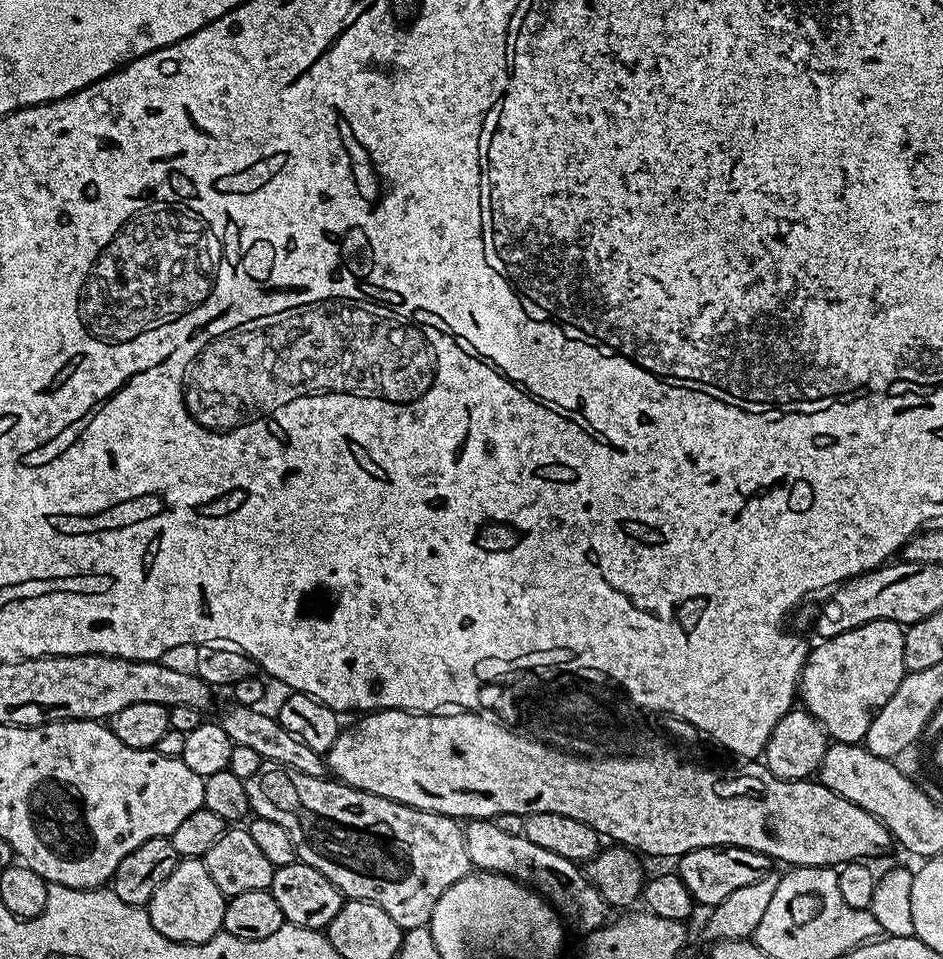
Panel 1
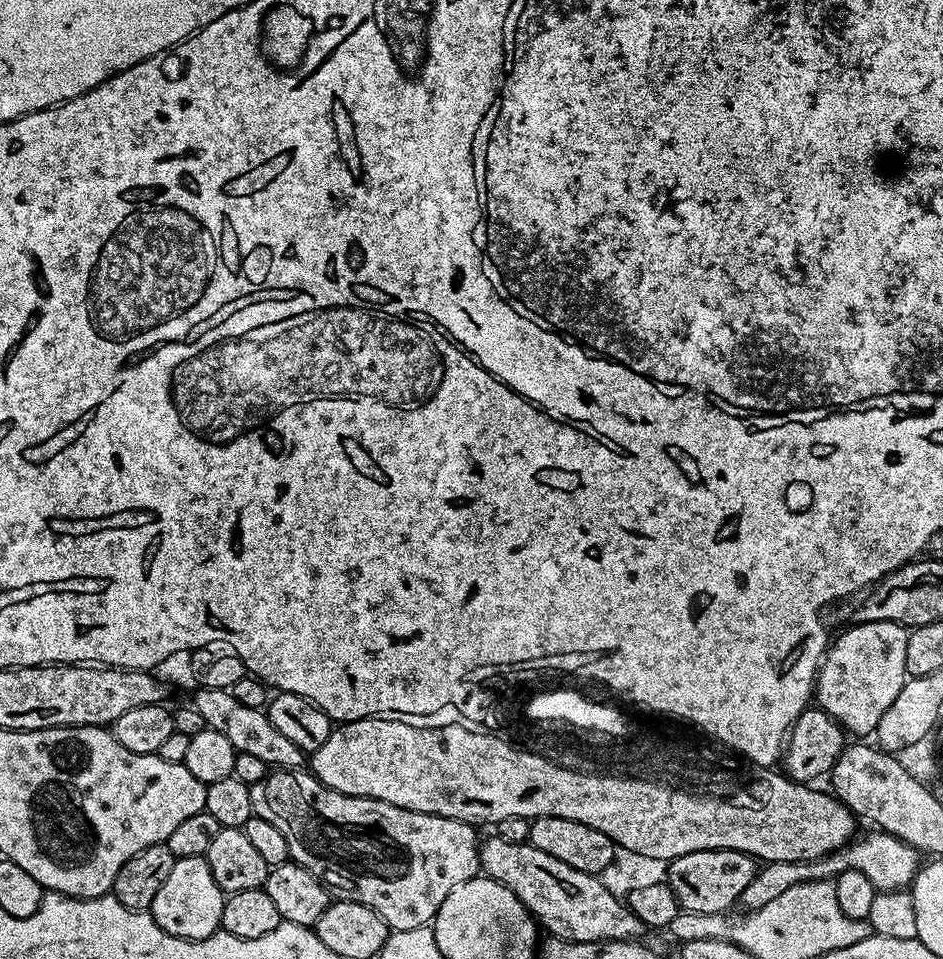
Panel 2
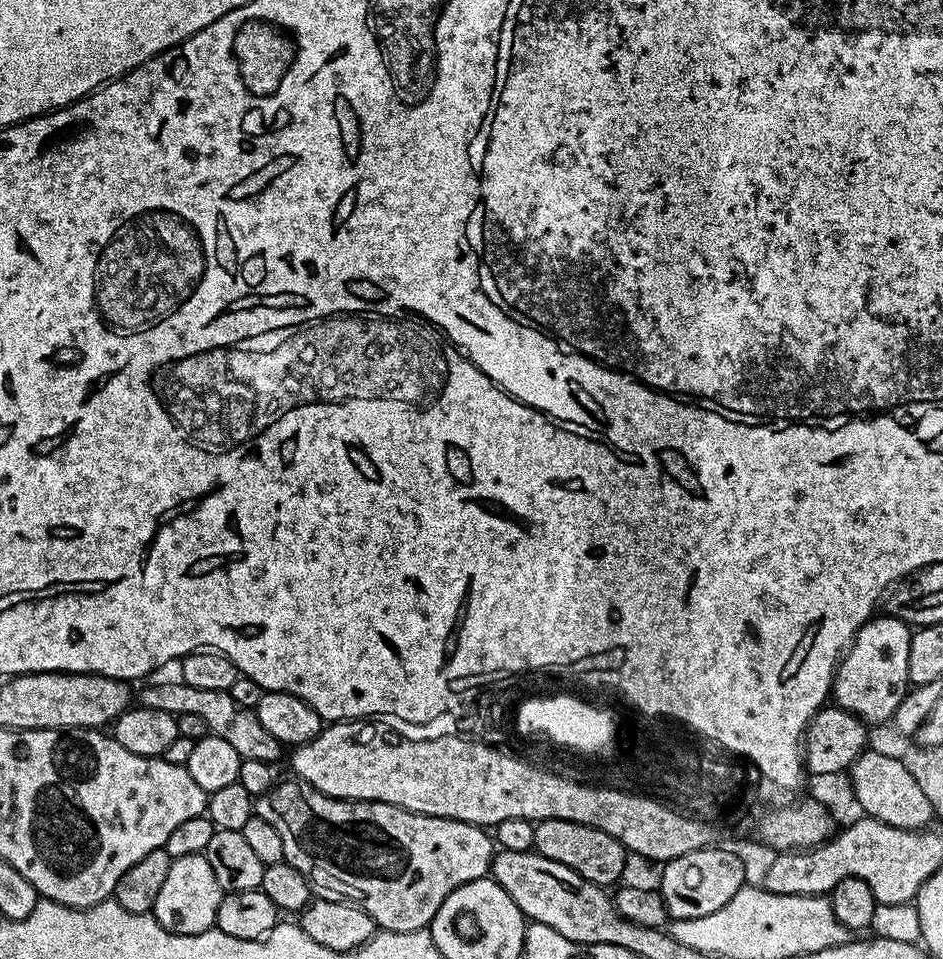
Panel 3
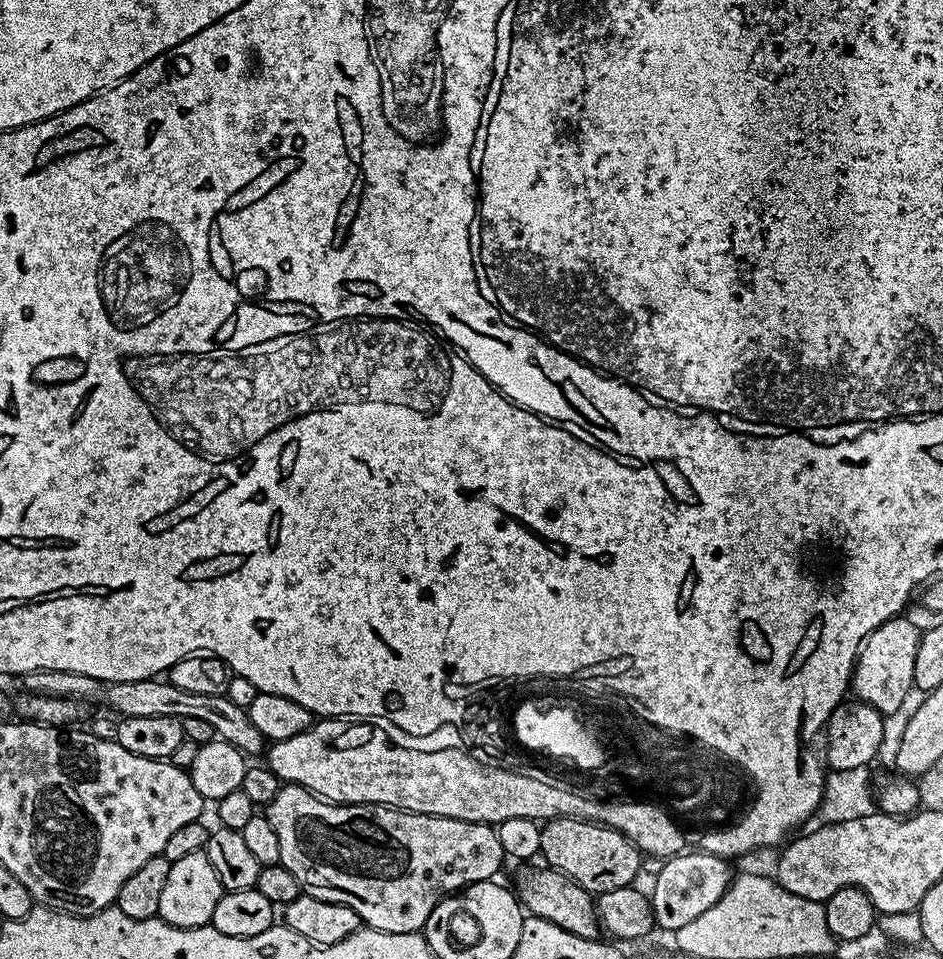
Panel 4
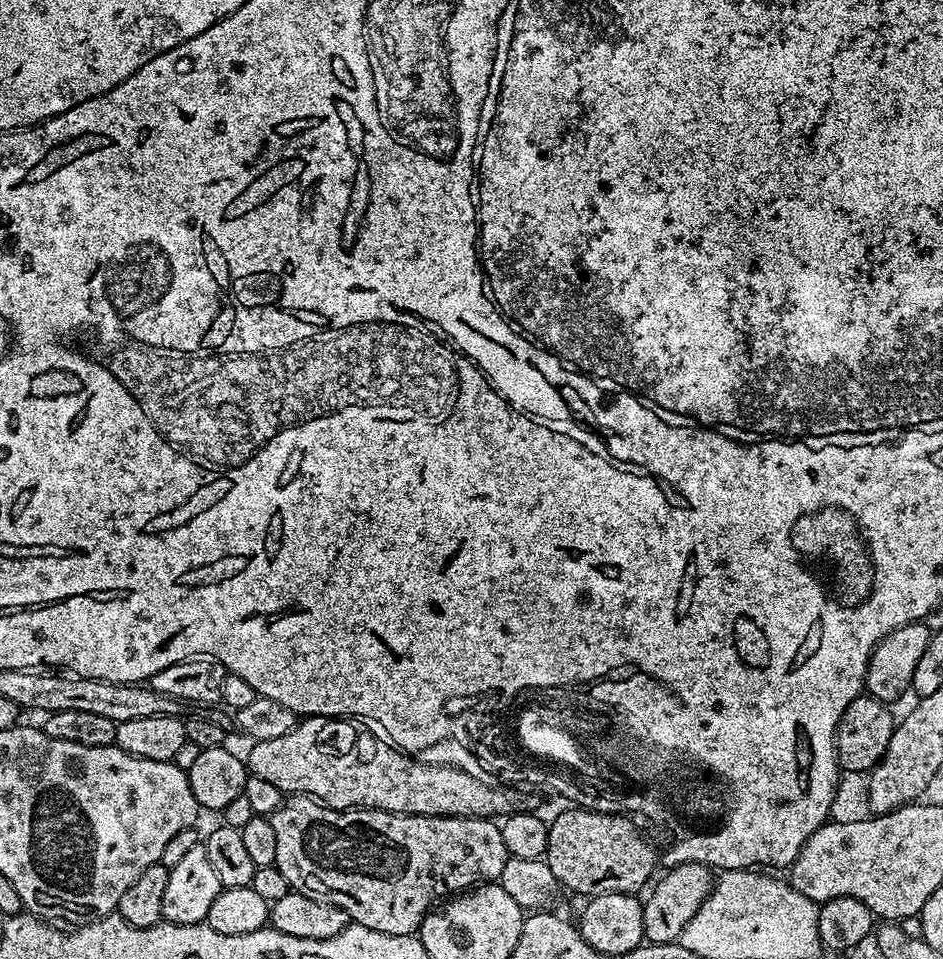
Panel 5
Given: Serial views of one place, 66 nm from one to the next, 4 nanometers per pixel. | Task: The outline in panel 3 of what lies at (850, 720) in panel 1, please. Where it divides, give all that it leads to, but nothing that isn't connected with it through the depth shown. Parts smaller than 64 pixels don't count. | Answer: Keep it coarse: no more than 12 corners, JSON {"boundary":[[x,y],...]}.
{"boundary":[[880,615],[832,677],[835,703],[889,723],[910,691],[913,629]]}

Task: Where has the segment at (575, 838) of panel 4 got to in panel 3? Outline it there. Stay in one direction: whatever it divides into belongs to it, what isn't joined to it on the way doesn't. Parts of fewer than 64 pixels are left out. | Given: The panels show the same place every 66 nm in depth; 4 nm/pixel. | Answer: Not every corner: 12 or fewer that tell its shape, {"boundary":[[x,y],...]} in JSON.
{"boundary":[[541,820],[534,851],[582,878],[615,885],[629,853],[610,834]]}

